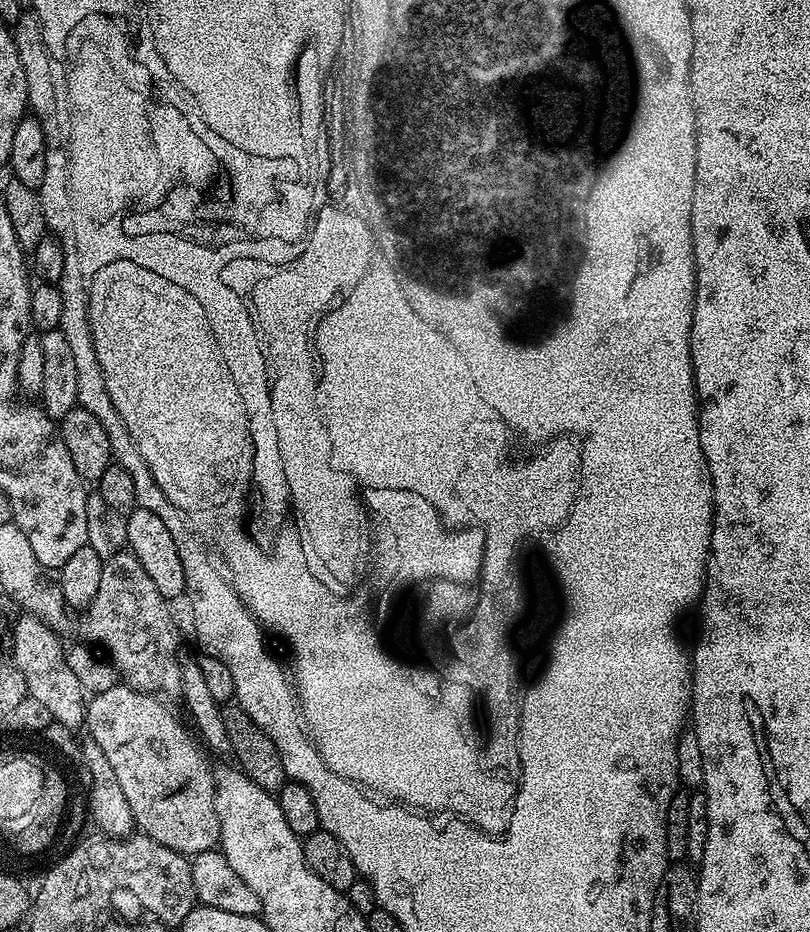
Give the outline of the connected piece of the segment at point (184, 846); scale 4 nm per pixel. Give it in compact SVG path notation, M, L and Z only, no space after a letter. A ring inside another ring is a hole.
M117 682L110 690L102 690L102 694L92 696L87 701L86 732L102 746L107 761L114 769L130 804L135 827L143 835L154 838L154 842L162 842L162 846L170 846L170 850L191 858L199 852L213 851L220 842L216 777L213 769L208 769L208 760L200 753L201 745L189 725L184 725L179 714L164 700L167 699L150 692L139 692L123 682Z

